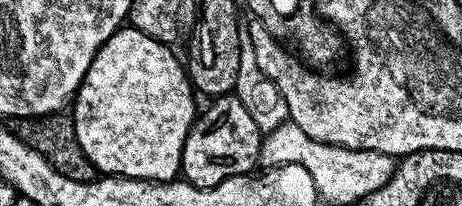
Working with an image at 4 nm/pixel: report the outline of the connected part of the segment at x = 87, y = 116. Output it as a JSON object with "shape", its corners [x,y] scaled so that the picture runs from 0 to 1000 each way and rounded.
{"shape":[[[275,117],[251,146],[245,175],[236,175],[236,194],[227,194],[227,214],[210,252],[210,272],[201,272],[201,311],[193,311],[180,398],[162,447],[158,568],[167,621],[167,699],[175,699],[175,738],[184,738],[184,757],[206,801],[206,820],[216,850],[255,854],[260,864],[312,864],[318,883],[377,883],[390,859],[396,820],[400,680],[409,660],[413,607],[426,568],[426,529],[422,534],[426,456],[413,413],[413,383],[398,306],[392,282],[387,301],[385,272],[370,243],[377,238],[364,209],[331,194],[331,175],[314,175],[314,155],[305,155],[292,141],[290,126]]]}

